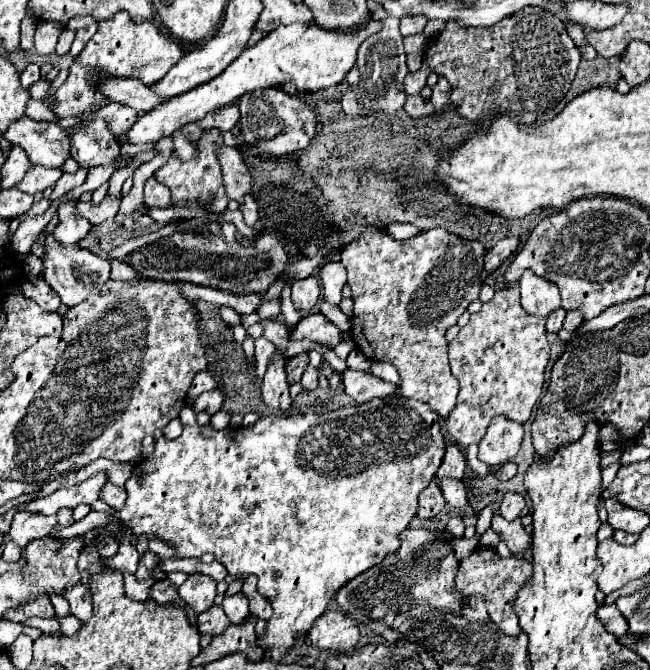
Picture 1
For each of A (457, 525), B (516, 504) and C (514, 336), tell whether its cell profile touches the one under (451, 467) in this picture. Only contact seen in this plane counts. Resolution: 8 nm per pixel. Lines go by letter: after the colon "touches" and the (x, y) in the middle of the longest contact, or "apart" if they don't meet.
A: apart
B: apart
C: touches (456, 445)

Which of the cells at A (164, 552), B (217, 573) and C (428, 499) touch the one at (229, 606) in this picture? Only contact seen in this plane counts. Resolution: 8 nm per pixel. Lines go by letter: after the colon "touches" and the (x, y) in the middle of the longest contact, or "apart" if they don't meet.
A: apart
B: apart
C: apart

